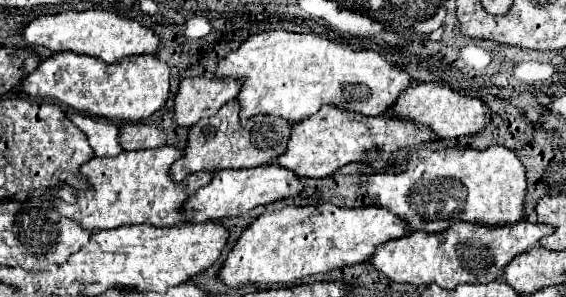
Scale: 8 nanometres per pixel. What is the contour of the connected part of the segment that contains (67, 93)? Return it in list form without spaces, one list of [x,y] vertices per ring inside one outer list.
[[[58,52],[42,60],[40,66],[22,80],[22,90],[36,100],[52,100],[64,104],[80,114],[136,122],[152,116],[160,110],[170,94],[168,84],[170,68],[156,54],[126,56],[112,64],[94,56],[82,56],[76,52]]]

